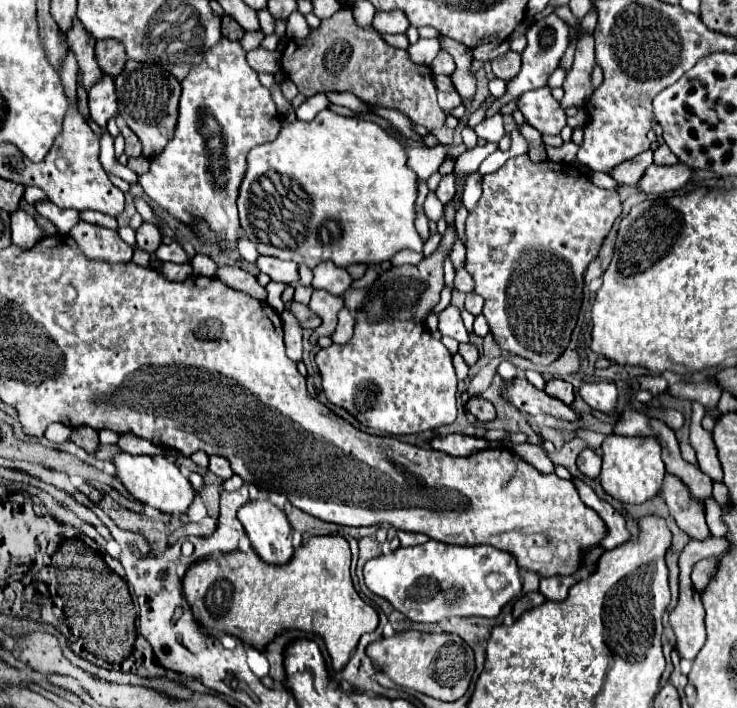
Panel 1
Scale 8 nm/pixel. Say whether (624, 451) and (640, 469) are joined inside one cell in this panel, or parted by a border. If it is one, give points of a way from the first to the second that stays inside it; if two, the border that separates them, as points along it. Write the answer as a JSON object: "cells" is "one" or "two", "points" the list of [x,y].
{"cells":"one","points":[[631,459]]}

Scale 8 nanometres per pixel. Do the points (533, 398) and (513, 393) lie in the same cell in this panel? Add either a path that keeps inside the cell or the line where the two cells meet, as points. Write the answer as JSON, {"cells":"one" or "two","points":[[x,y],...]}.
{"cells":"one","points":[[523,395]]}

